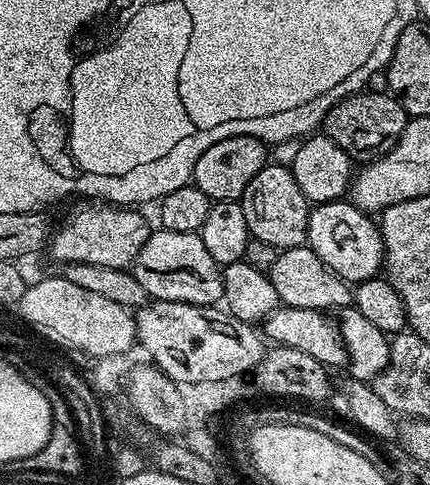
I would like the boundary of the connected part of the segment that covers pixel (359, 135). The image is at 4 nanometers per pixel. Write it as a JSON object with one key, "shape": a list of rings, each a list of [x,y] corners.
{"shape":[[[362,92],[336,102],[327,112],[323,123],[323,133],[335,140],[354,160],[372,160],[388,152],[401,139],[405,130],[407,115],[392,94]]]}

